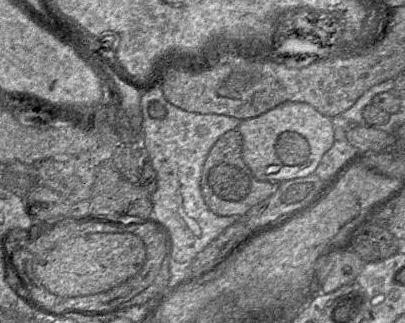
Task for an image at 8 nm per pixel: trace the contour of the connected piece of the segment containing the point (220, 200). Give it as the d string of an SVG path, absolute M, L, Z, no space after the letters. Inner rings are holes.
M237 129L224 133L211 148L201 175L201 190L207 206L221 216L245 215L249 209L267 199L278 183L258 180L242 158L242 136Z

